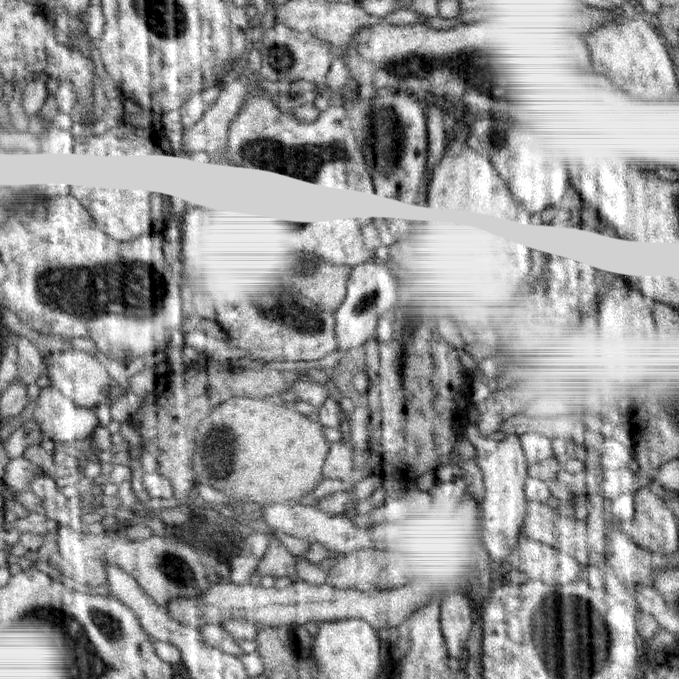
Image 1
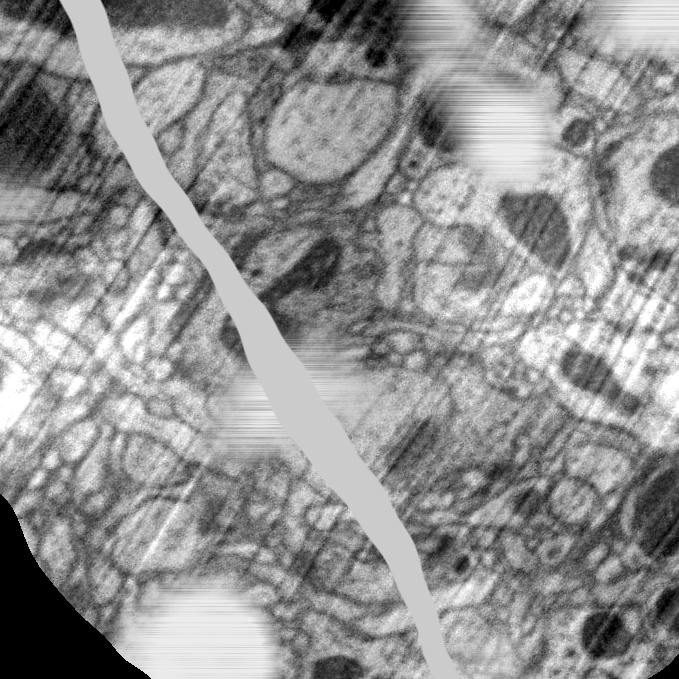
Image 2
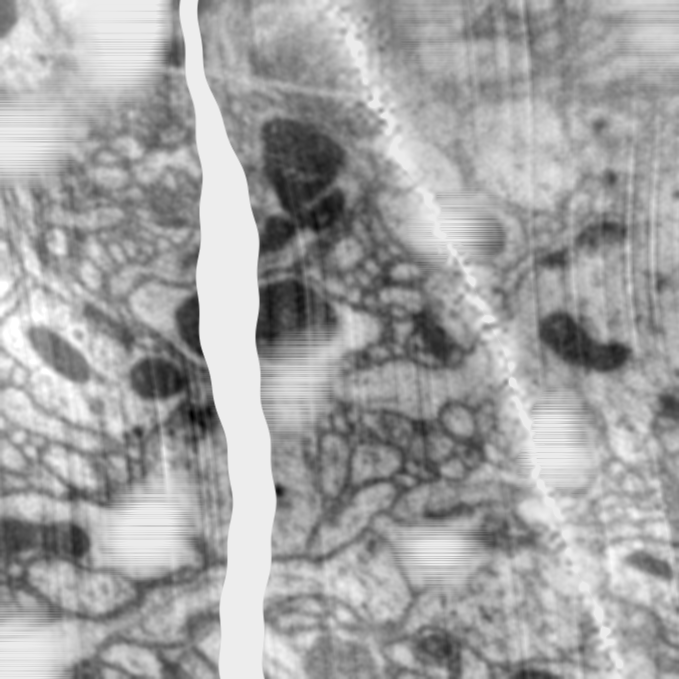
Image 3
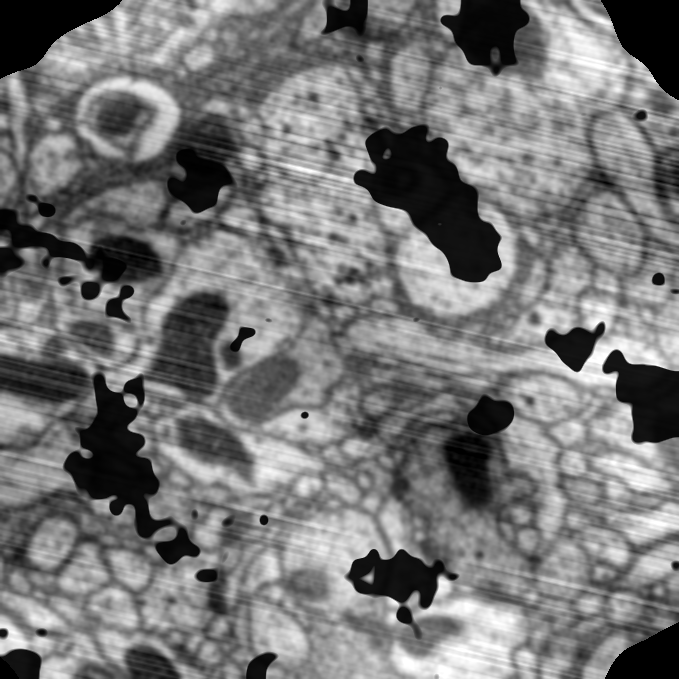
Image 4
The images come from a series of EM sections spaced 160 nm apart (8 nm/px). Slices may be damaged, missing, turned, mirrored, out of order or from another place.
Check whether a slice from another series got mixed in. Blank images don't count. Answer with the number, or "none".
3

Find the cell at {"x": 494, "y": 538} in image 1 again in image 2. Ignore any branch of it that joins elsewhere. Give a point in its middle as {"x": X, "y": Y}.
{"x": 145, "y": 251}

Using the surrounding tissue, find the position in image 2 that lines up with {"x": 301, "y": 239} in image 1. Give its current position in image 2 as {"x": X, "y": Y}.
{"x": 478, "y": 216}

